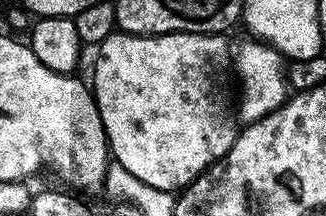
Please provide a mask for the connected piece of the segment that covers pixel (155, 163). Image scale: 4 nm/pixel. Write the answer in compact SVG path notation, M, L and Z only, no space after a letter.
M115 30L105 41L97 45L96 52L98 52L98 57L94 60L94 84L92 83L92 91L94 94L94 101L98 103L102 125L106 131L108 152L117 164L124 166L124 170L128 170L128 174L136 174L136 178L140 178L140 182L148 182L148 186L156 186L156 190L160 190L161 192L177 193L179 190L184 190L201 174L201 172L207 171L211 166L217 165L219 161L228 154L228 150L234 145L234 140L240 135L240 124L236 119L235 109L232 107L232 96L231 93L230 96L226 93L226 75L229 77L232 72L232 48L229 43L226 45L226 38L227 37L222 34L207 34L205 32L170 32L167 36L132 36L128 32Z

